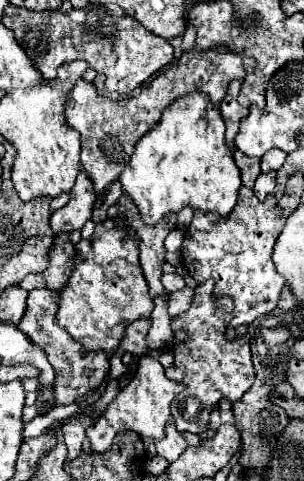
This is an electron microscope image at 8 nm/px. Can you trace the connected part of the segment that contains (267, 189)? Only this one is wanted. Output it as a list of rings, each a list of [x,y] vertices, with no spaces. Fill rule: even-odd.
[[[268,171],[268,173],[258,175],[256,185],[252,189],[258,199],[266,199],[266,195],[270,195],[274,191],[274,187],[276,187],[276,171]]]

